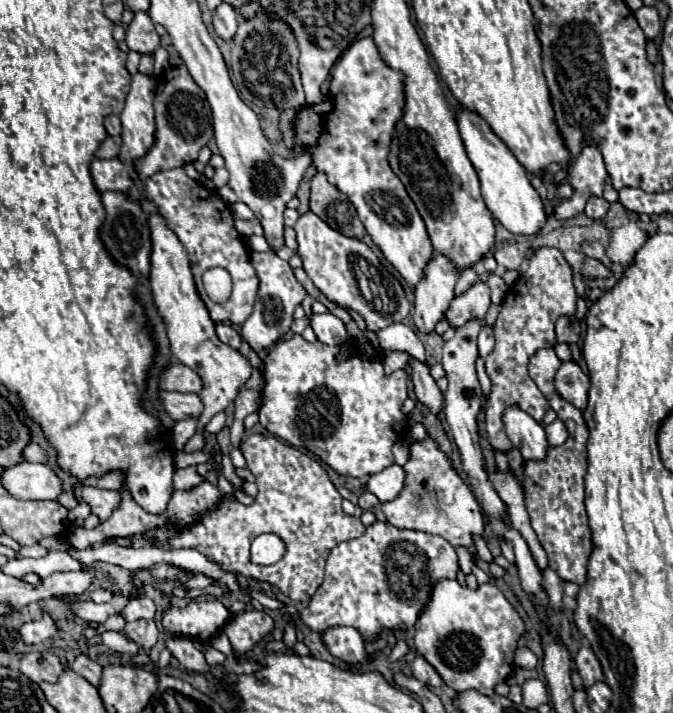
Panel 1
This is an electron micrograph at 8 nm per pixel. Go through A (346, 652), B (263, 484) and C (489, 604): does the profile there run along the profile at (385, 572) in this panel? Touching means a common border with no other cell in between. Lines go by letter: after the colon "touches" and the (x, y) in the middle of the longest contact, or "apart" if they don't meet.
A: touches (347, 626)
B: touches (327, 559)
C: touches (429, 598)

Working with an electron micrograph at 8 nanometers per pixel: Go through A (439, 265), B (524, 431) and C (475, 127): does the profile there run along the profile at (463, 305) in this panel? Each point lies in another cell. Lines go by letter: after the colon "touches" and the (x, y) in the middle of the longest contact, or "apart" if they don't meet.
A: touches (448, 306)
B: apart
C: apart

